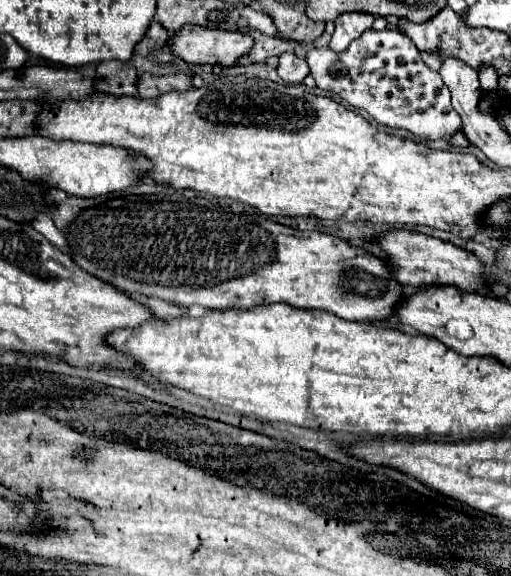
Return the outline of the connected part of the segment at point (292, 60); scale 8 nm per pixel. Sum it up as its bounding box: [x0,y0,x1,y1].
[277,53,309,83]

